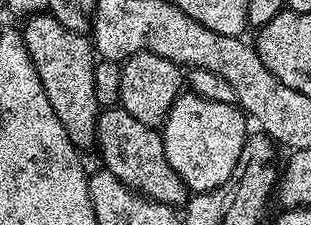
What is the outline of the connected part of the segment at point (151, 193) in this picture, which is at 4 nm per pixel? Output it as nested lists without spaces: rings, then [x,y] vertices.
[[[121,106],[104,108],[98,114],[98,135],[96,152],[102,155],[105,171],[111,172],[127,187],[156,203],[171,206],[185,205],[188,199],[186,183],[168,166],[168,158],[164,154],[164,142],[159,129],[144,126],[144,122],[136,122],[128,110]]]

